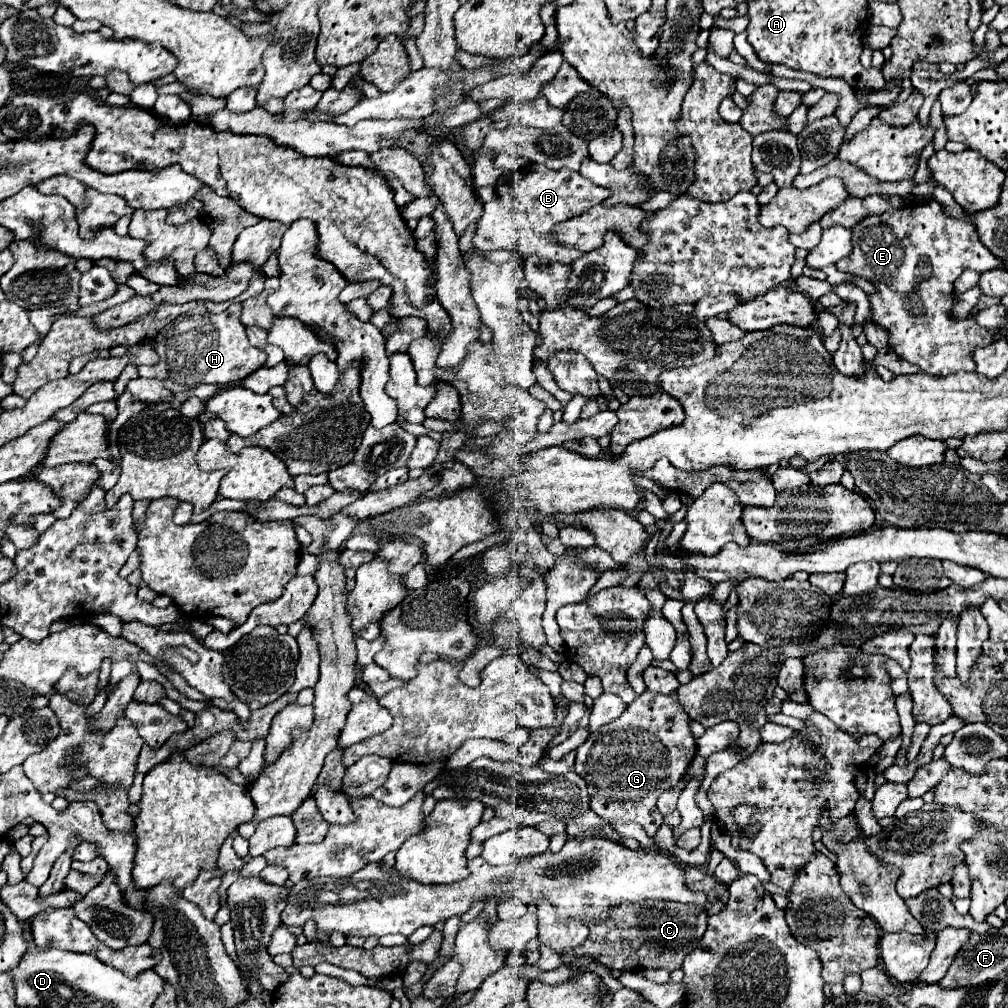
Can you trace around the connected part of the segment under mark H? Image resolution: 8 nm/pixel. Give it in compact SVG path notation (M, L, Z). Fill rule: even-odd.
M232 304L222 314L212 314L204 306L192 308L188 314L176 318L172 324L168 324L162 332L156 336L156 364L142 364L138 366L138 374L142 378L160 378L164 380L166 388L172 388L172 392L188 392L198 384L230 384L230 382L242 382L246 376L256 372L266 362L266 354L258 348L254 348L244 332L244 326L240 324L240 312L242 304Z

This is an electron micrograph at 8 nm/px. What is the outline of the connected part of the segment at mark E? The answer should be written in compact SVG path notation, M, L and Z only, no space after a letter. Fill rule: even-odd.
M930 200L926 204L914 204L914 206L904 206L898 210L888 210L884 214L868 216L860 224L852 228L852 252L848 258L842 258L836 268L842 272L850 272L854 276L866 278L876 284L878 288L878 300L870 298L870 310L872 310L872 320L886 328L890 334L890 348L906 362L916 364L922 372L932 374L932 376L948 376L954 372L974 372L972 364L972 350L976 346L988 346L992 342L992 336L996 330L986 330L974 322L973 317L968 320L956 322L950 316L950 306L952 306L952 284L954 280L966 270L976 270L976 272L988 272L992 268L1004 268L1004 260L996 260L988 248L978 238L976 226L970 220L964 218L954 218L946 214L944 206L936 200Z

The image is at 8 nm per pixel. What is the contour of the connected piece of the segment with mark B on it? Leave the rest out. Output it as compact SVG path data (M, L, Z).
M528 164L522 170L510 174L506 178L508 186L505 186L505 178L500 180L495 188L495 195L498 196L484 203L484 212L477 222L477 231L472 240L474 249L481 253L498 249L510 251L511 243L515 241L513 250L520 256L538 254L546 260L572 264L580 256L580 250L560 246L554 240L552 228L558 222L576 216L576 212L580 214L592 206L602 204L610 195L609 189L598 186L582 176L580 178L578 172L572 172L568 168L548 170L544 168L544 164Z

